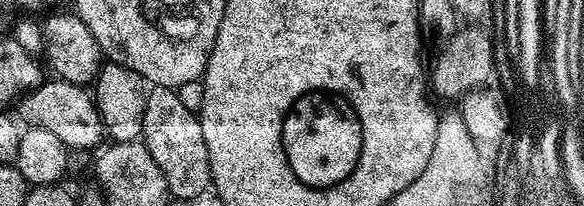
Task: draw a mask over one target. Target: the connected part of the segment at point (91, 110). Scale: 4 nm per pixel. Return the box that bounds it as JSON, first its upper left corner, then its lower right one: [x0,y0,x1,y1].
[18,80,105,150]

